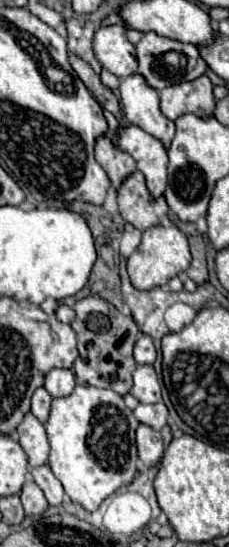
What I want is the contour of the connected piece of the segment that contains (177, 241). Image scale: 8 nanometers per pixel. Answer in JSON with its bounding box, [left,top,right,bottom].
[127,225,191,291]

